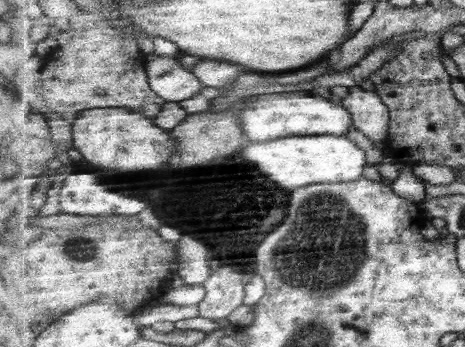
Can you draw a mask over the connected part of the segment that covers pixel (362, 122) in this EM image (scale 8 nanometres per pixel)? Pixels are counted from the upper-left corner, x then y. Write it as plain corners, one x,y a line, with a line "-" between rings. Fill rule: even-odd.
360,86
350,87
350,94
343,99
346,109
351,110
355,118
355,127
376,142
388,142
391,138
391,111
377,91
368,91

